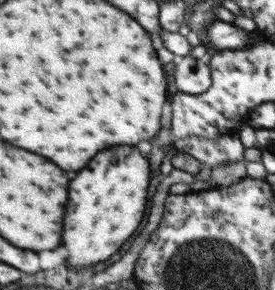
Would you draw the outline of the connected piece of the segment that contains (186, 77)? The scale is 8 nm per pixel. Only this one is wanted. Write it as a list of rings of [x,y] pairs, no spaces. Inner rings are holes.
[[[182,56],[174,64],[174,87],[192,98],[210,87],[210,69],[206,62]]]

